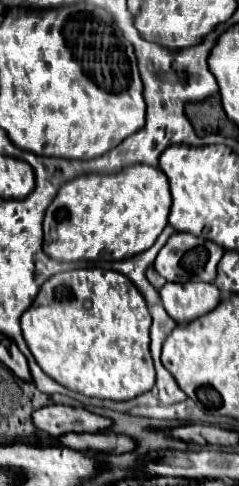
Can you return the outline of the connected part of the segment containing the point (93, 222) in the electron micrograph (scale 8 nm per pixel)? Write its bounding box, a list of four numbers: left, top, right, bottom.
[43,165,171,261]

